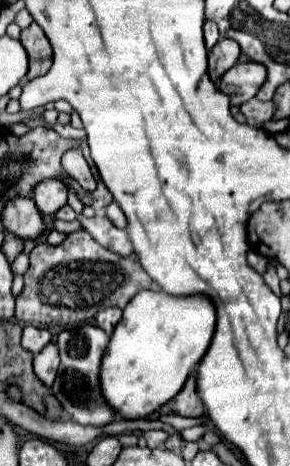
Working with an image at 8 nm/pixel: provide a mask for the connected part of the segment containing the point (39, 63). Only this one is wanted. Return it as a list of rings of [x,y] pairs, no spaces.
[[[32,22],[26,30],[22,30],[22,46],[30,58],[28,78],[44,76],[52,66],[52,48],[46,34],[36,22]]]

